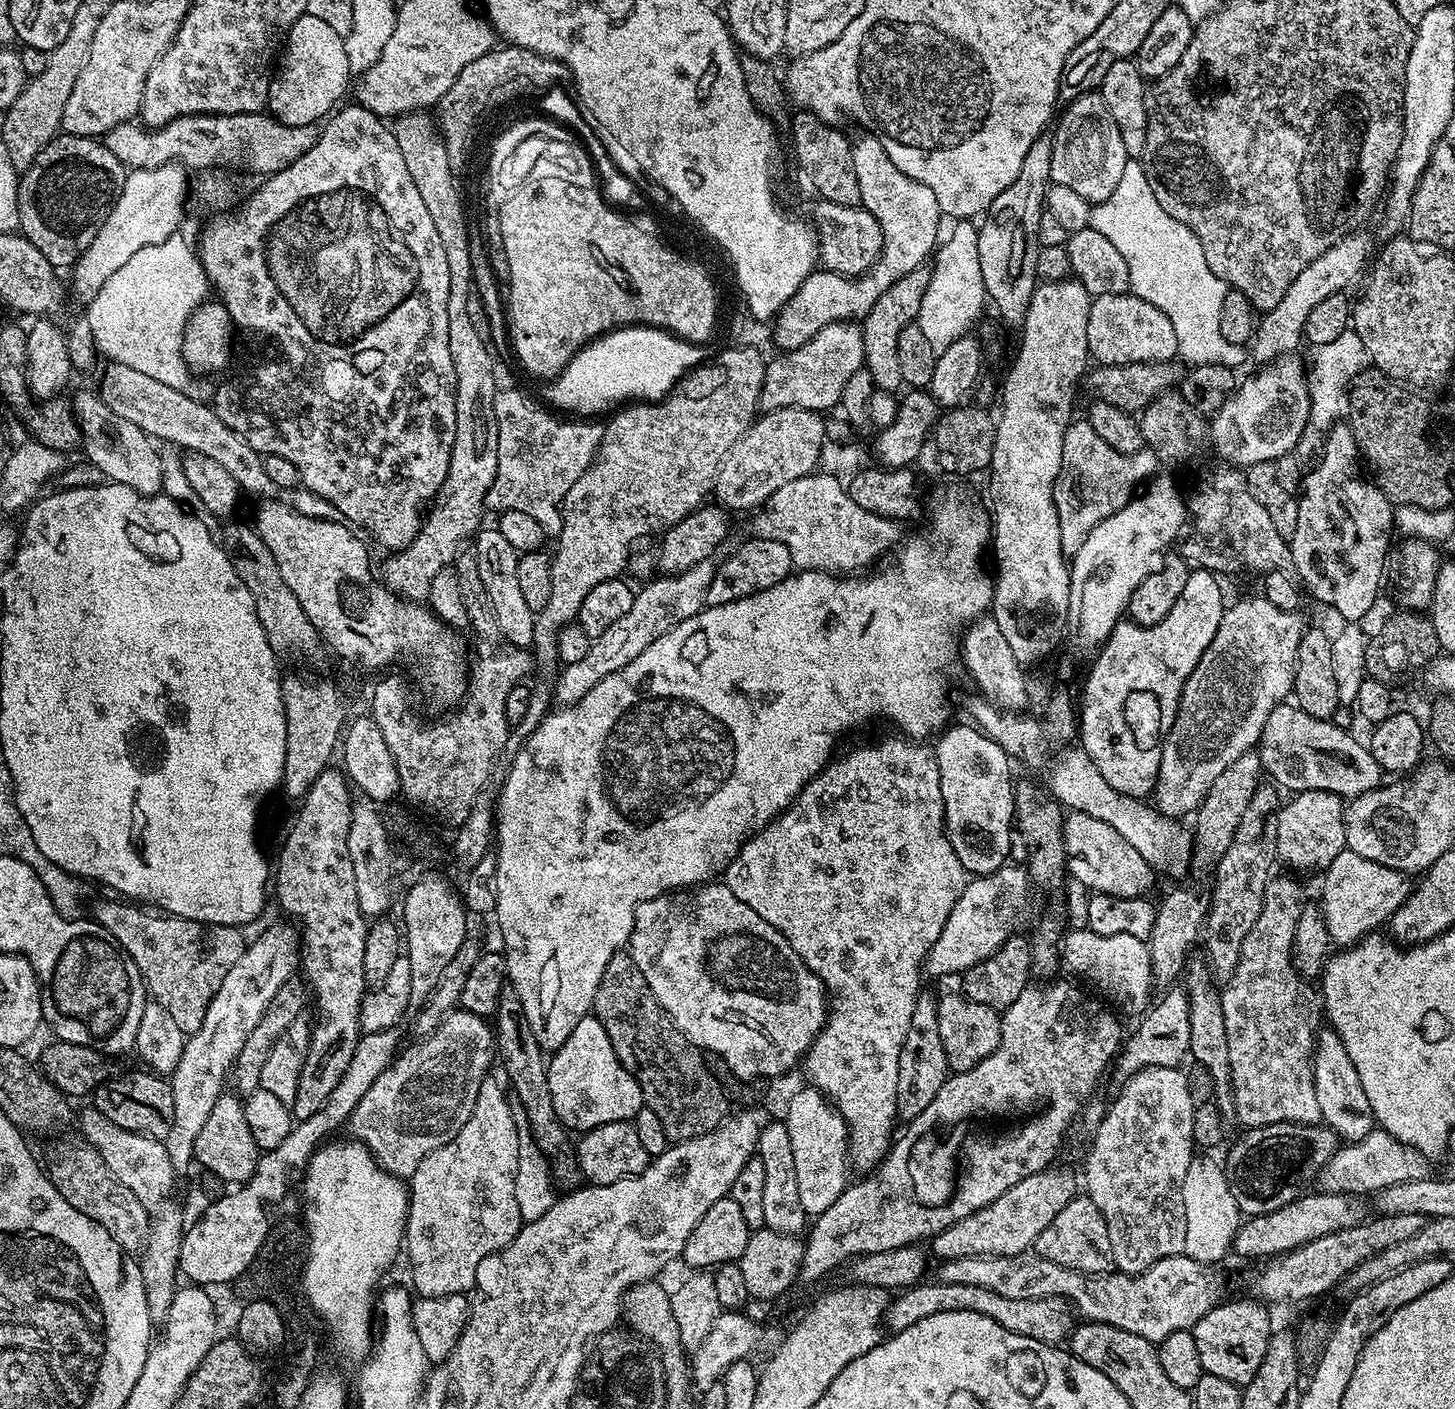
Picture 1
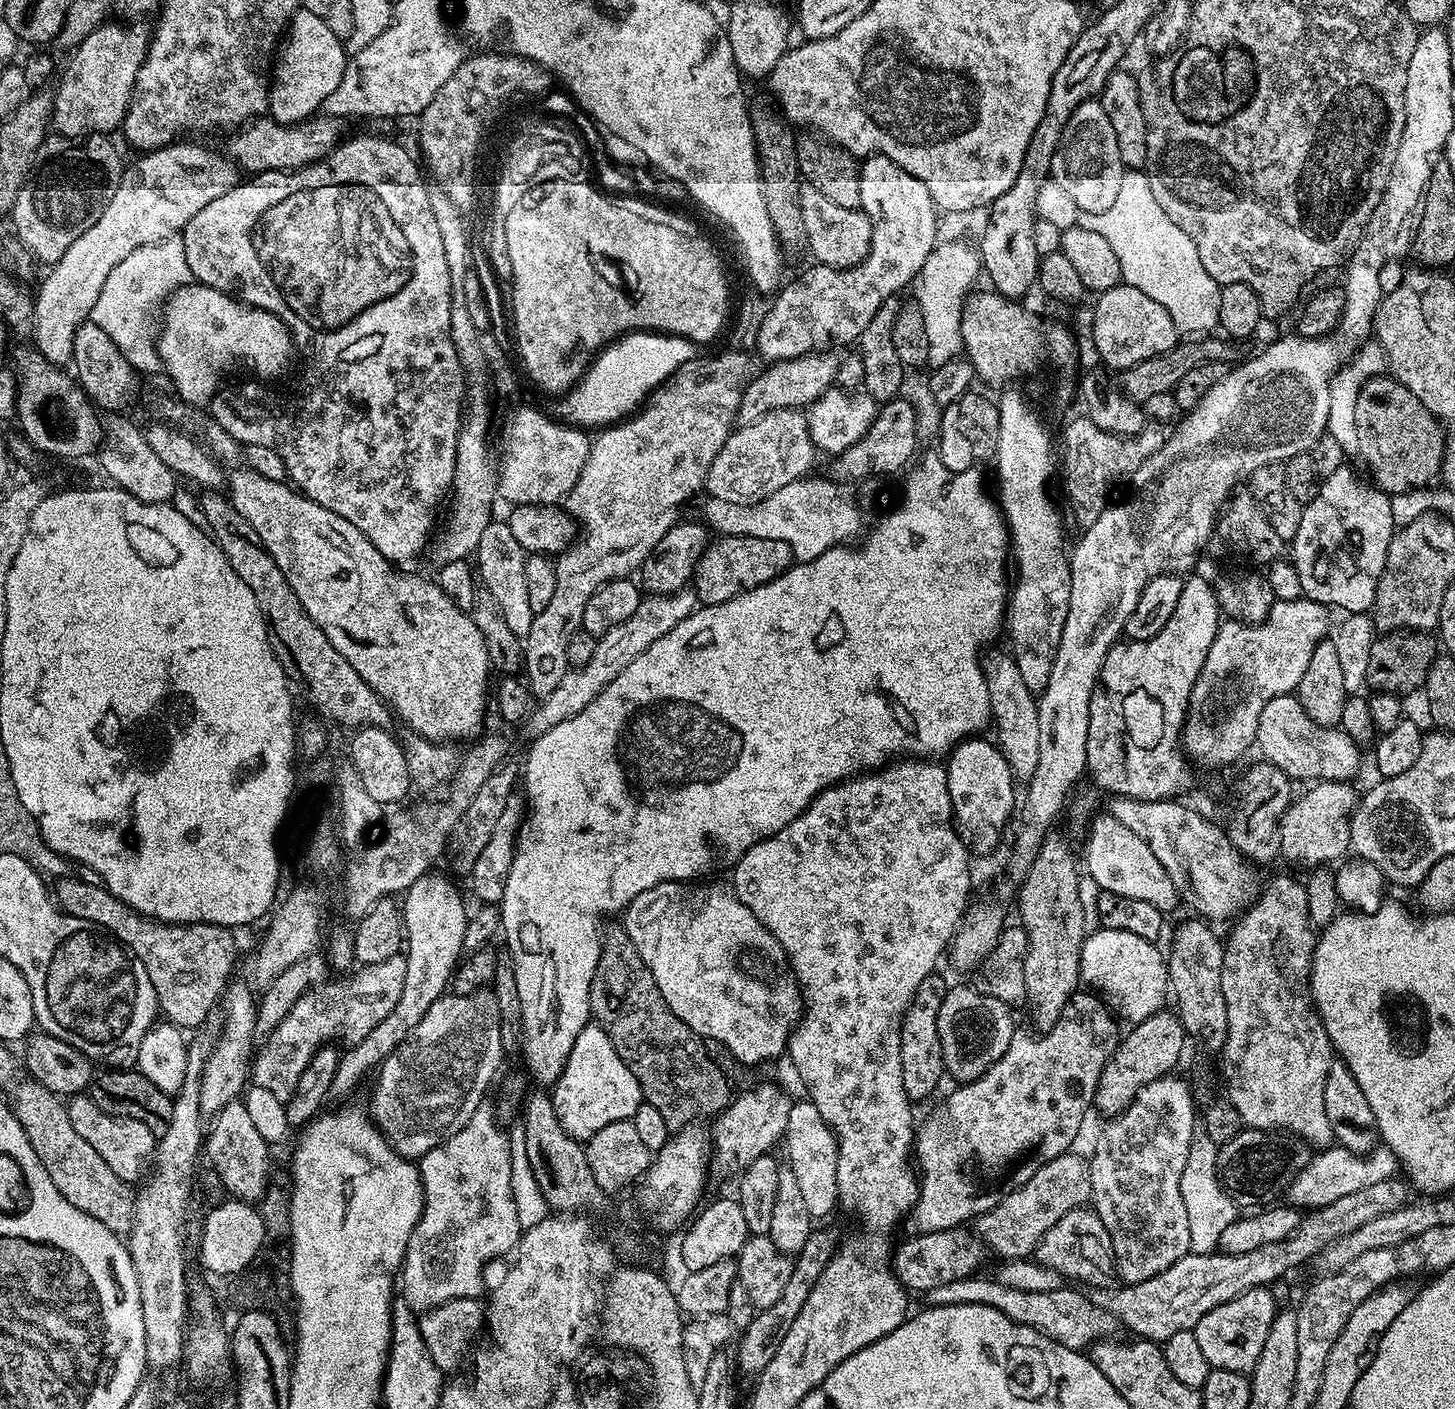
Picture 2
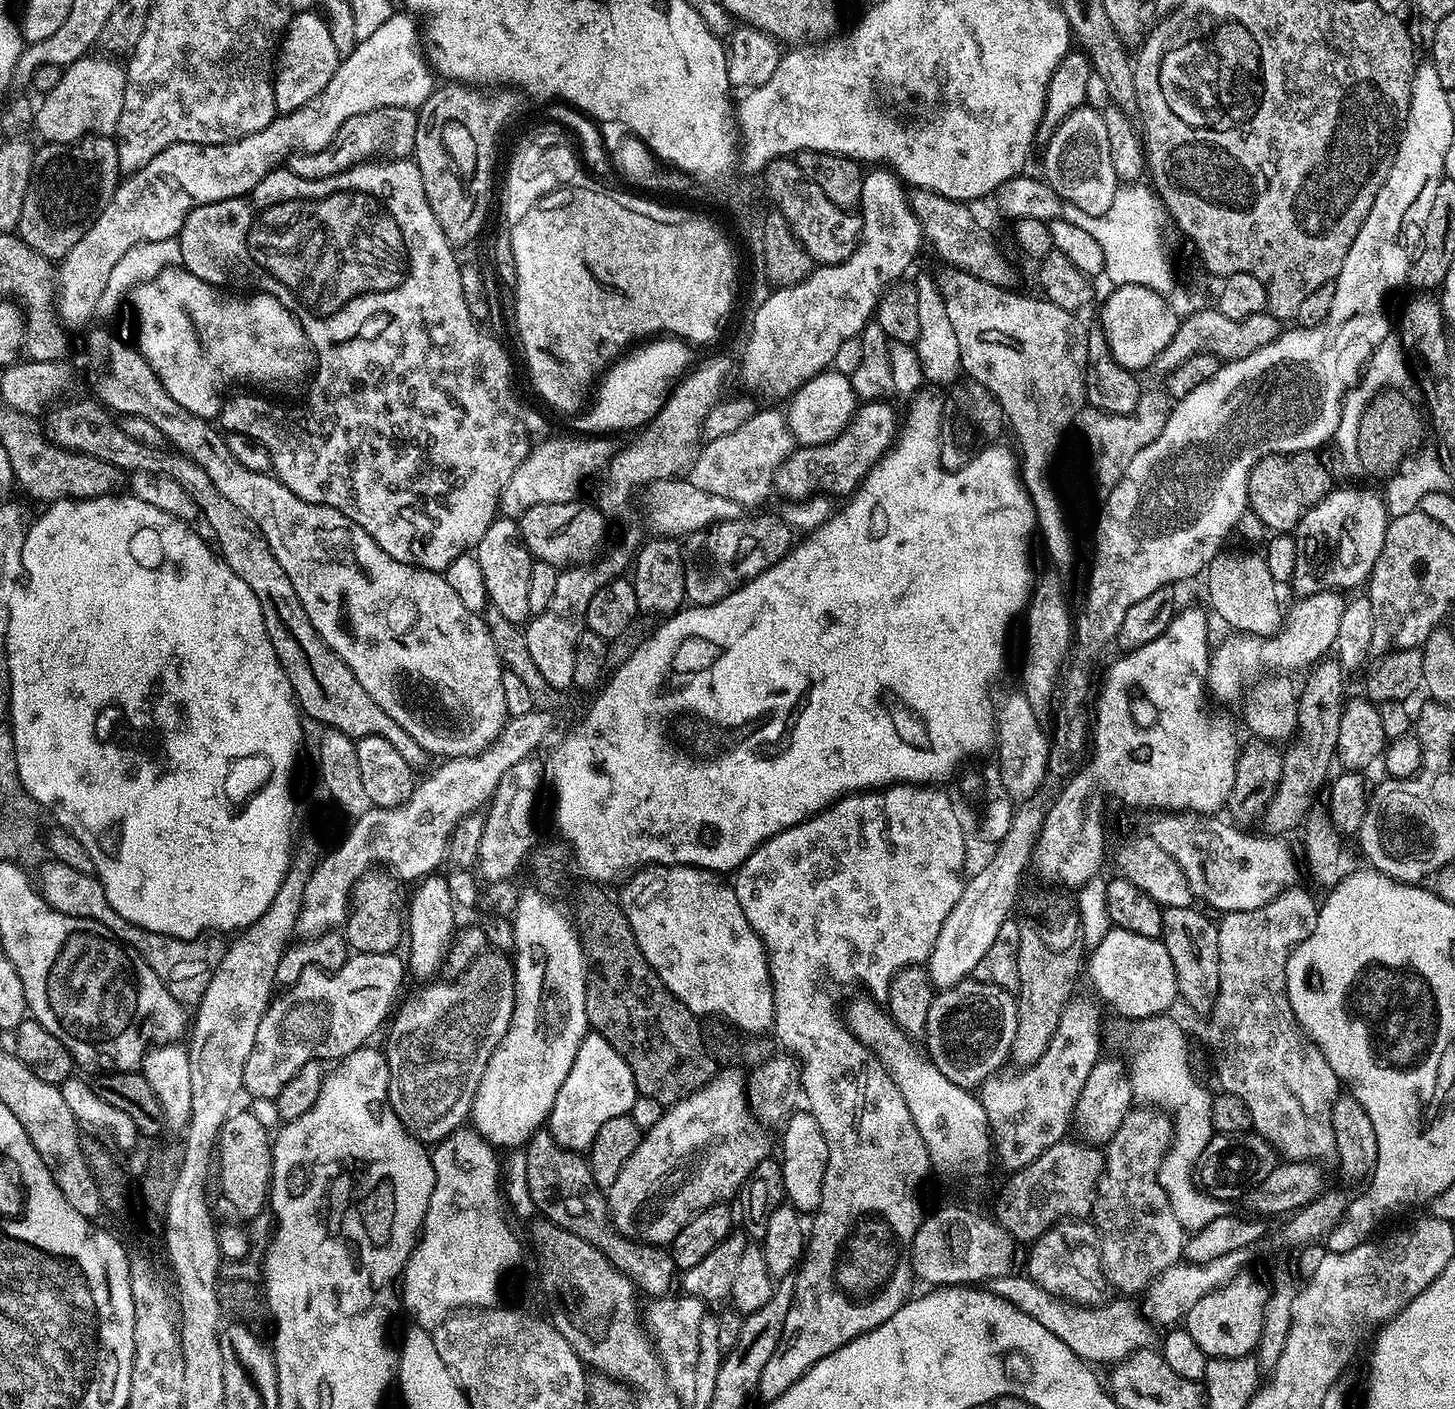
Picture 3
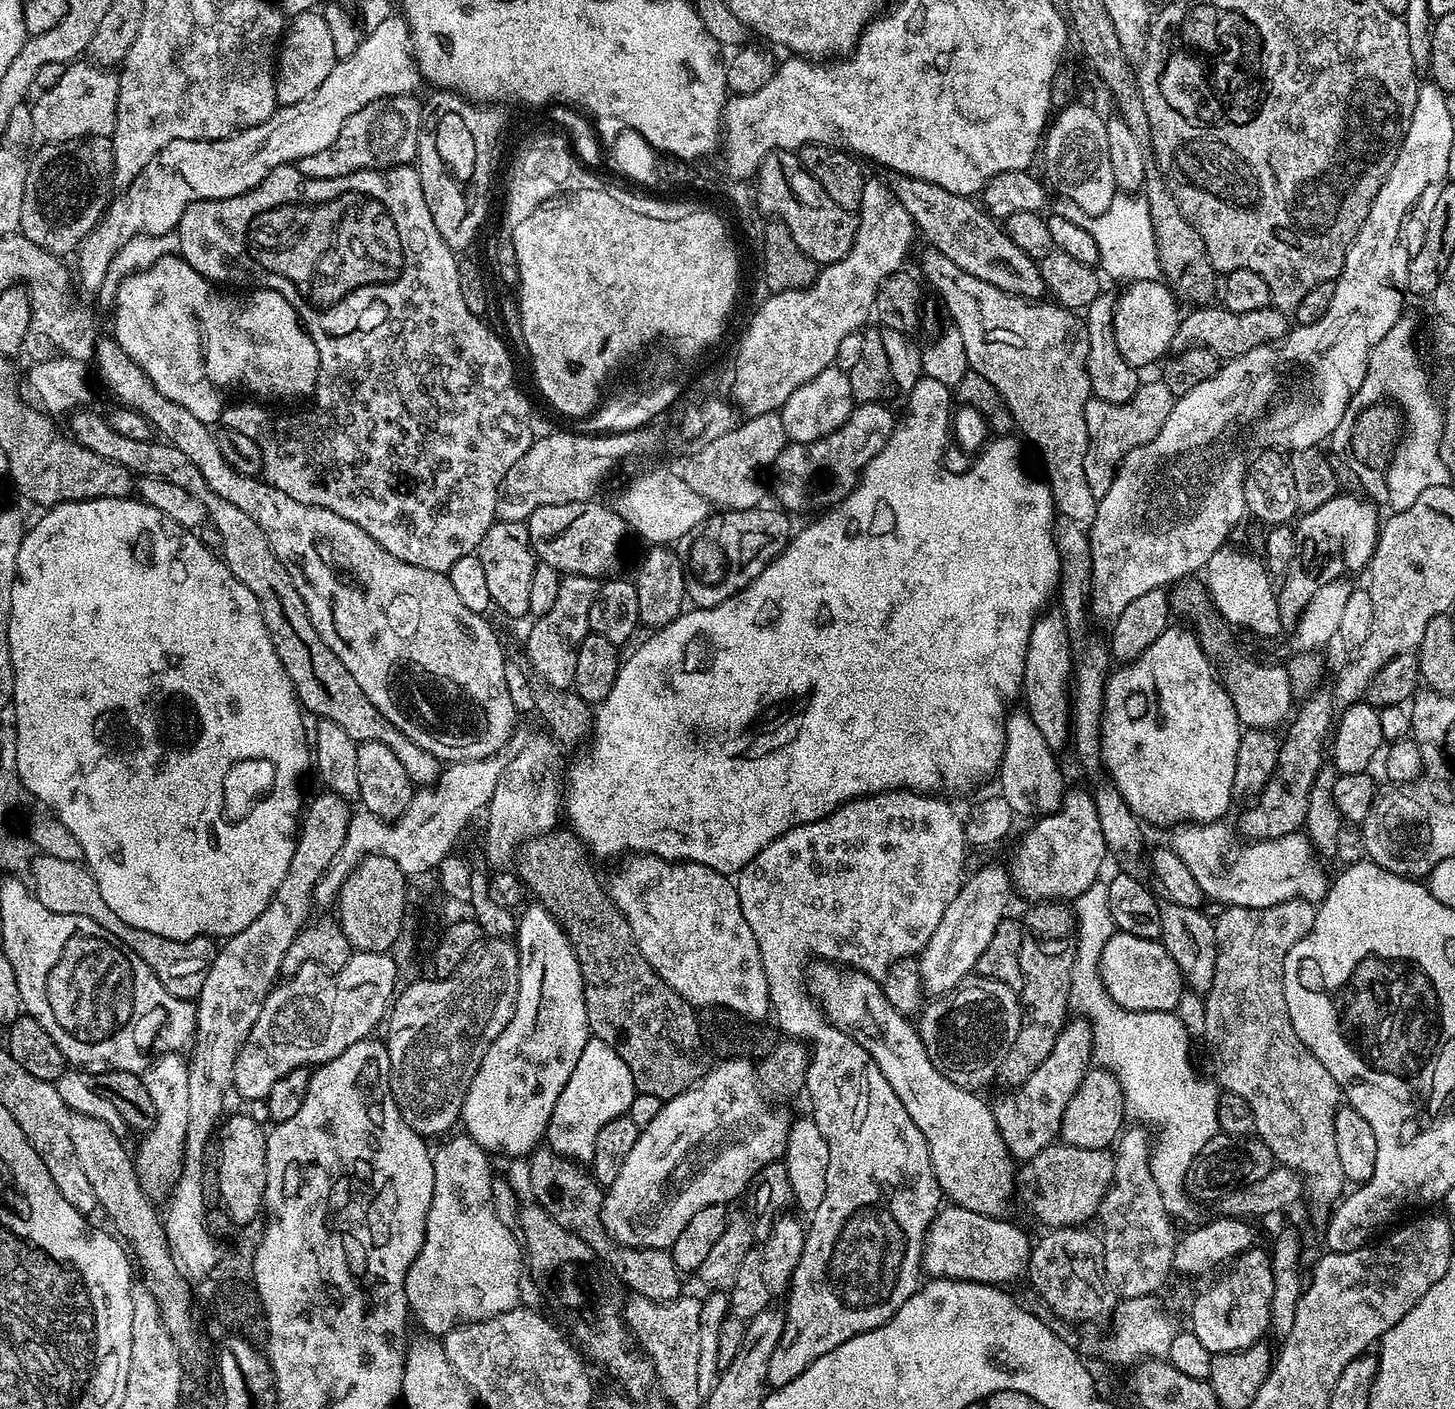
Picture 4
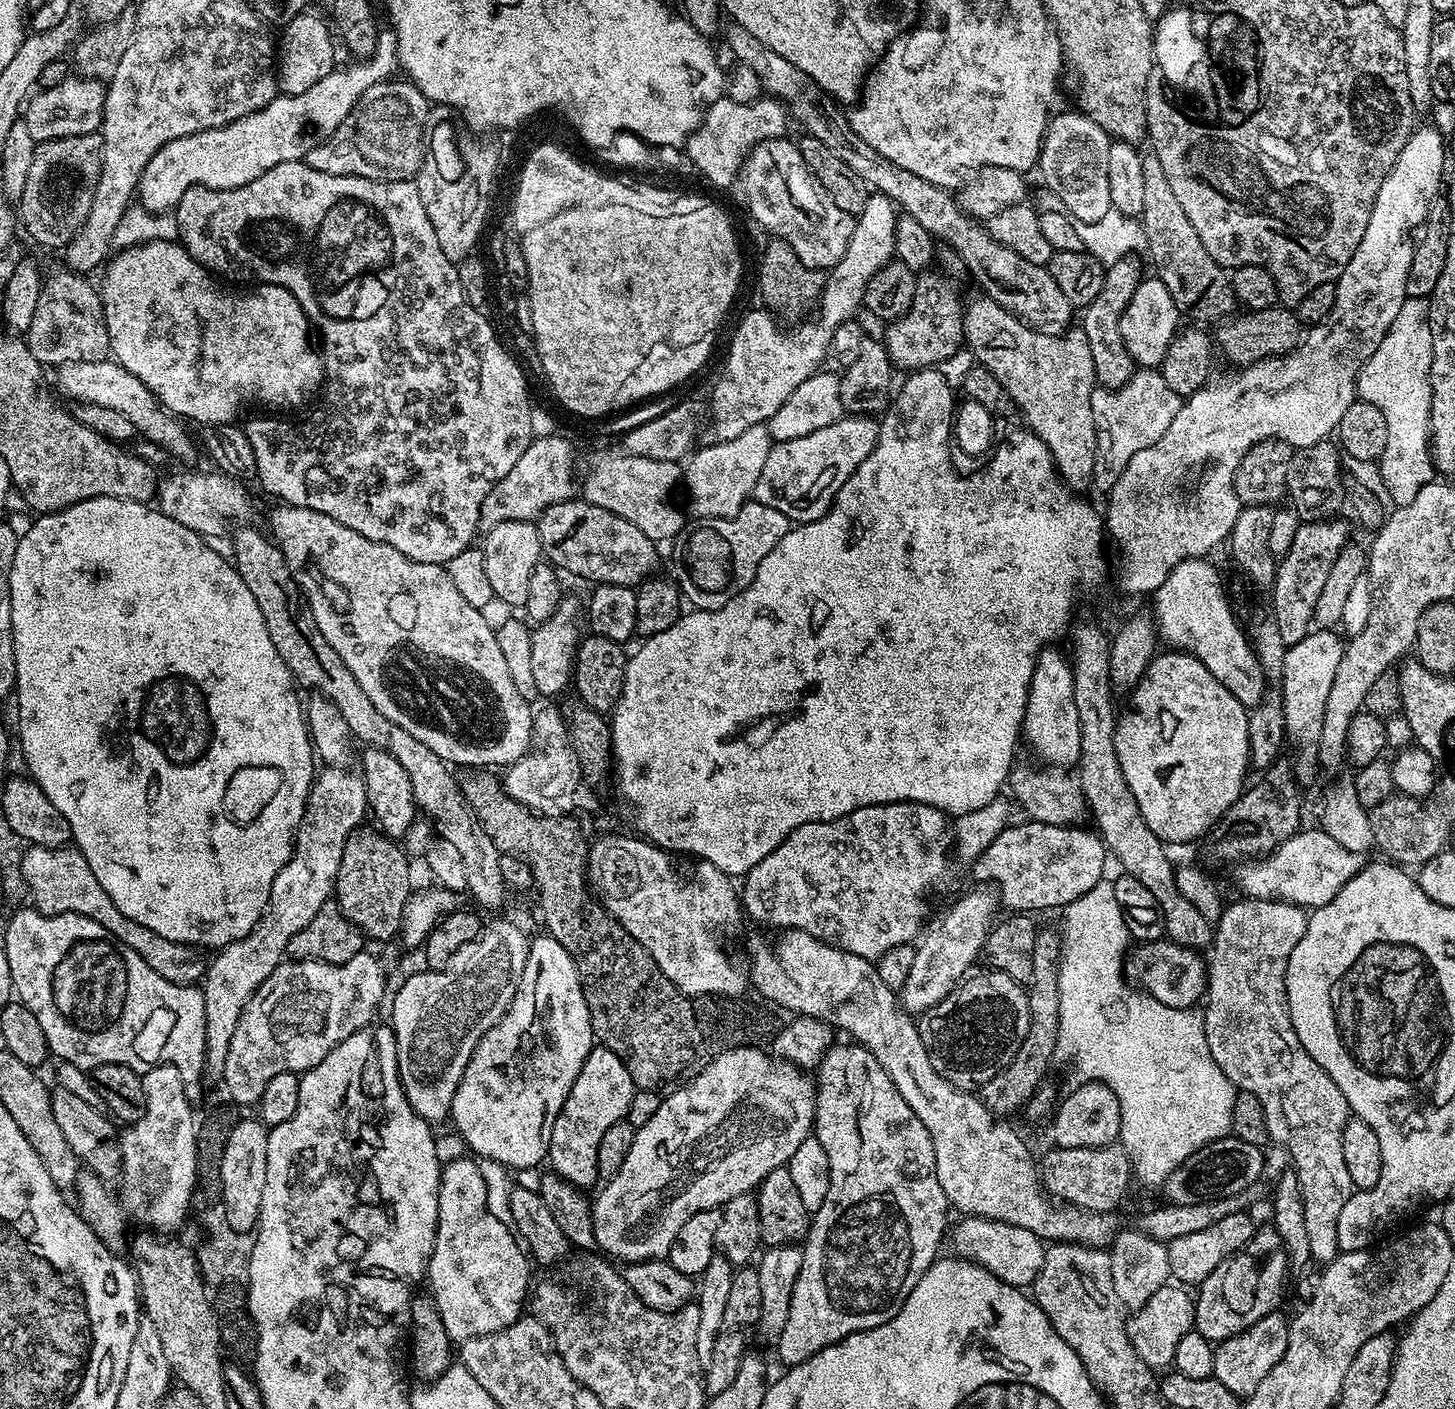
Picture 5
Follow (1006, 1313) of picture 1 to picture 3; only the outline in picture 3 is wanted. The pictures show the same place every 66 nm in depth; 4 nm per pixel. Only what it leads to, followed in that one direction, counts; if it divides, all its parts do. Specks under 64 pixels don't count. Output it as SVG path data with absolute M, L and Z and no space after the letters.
M1027 1274L1016 1275L999 1276L987 1281L987 1291L1018 1306L1018 1310L1022 1310L1022 1314L1030 1314L1030 1318L1034 1318L1034 1322L1046 1326L1046 1330L1050 1330L1050 1334L1054 1334L1054 1338L1062 1338L1062 1342L1066 1342L1066 1346L1070 1346L1070 1350L1074 1350L1074 1354L1089 1365L1097 1366L1096 1364L1108 1363L1111 1365L1113 1362L1126 1359L1139 1348L1147 1348L1153 1343L1153 1325L1145 1319L1137 1305L1135 1308L1131 1304L1133 1302L1131 1299L1109 1299L1102 1304L1085 1306L1042 1290L1042 1286L1034 1283Z

